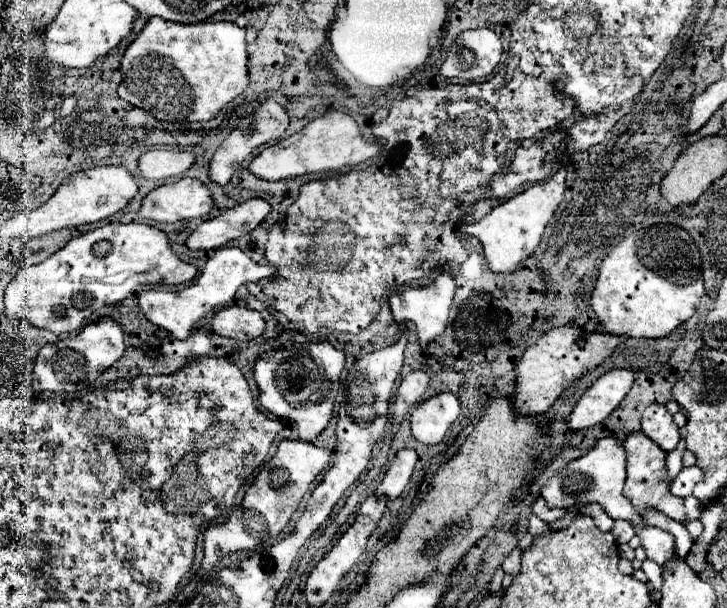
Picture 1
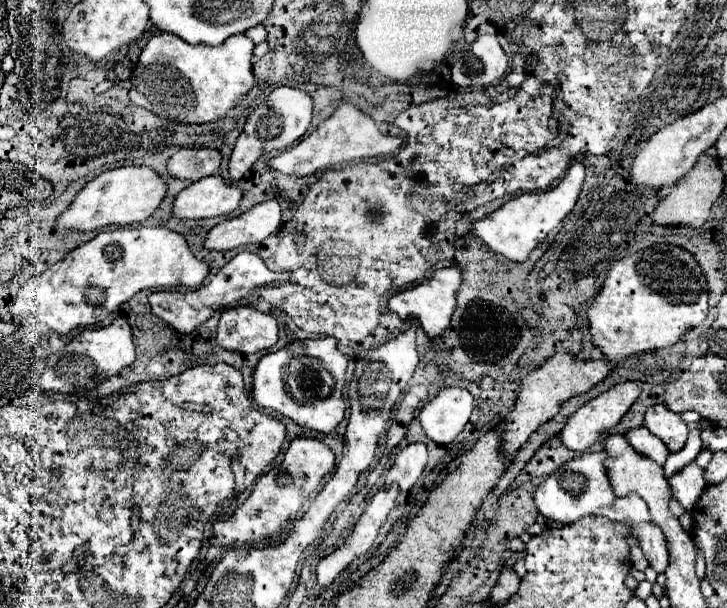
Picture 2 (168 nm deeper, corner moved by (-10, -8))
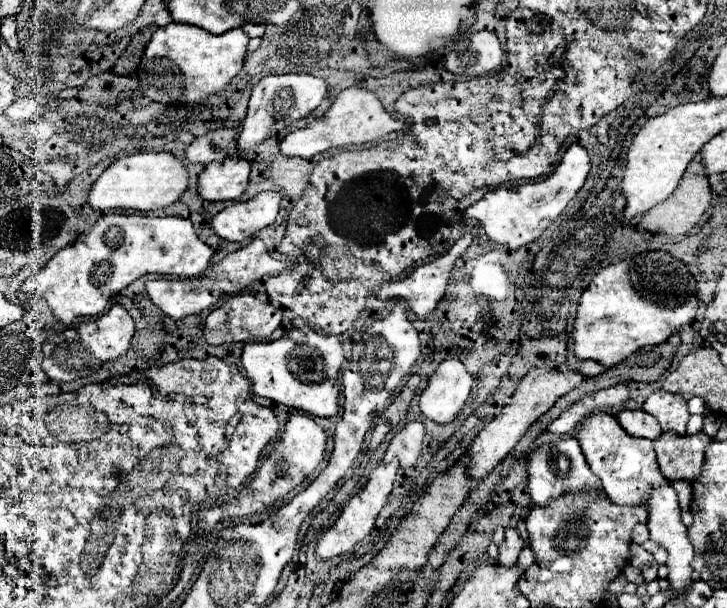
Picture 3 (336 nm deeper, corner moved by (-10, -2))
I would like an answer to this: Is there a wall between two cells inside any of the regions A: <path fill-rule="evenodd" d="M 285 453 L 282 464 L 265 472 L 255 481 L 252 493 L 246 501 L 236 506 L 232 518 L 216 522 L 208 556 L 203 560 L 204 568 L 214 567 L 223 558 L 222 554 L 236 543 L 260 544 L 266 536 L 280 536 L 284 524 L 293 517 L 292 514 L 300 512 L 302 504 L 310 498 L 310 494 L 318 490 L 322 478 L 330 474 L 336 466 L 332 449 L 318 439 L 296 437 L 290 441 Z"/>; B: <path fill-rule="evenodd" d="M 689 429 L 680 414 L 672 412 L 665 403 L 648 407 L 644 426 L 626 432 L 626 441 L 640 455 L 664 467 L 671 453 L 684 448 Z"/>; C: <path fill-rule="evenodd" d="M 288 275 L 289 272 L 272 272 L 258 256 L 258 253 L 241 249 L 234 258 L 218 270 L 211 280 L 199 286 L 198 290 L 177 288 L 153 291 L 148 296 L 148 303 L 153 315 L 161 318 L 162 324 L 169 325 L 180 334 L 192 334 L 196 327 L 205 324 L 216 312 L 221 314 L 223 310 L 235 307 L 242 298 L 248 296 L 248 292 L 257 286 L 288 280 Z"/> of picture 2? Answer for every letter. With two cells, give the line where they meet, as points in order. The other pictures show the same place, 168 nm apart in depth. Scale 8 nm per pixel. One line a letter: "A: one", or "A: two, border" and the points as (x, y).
A: one
B: two, border (643, 426), (653, 433), (671, 452)
C: one

